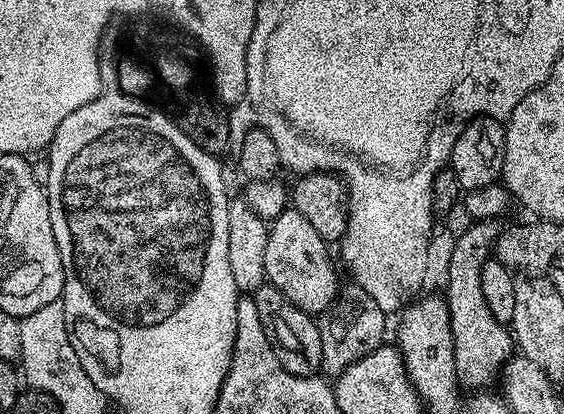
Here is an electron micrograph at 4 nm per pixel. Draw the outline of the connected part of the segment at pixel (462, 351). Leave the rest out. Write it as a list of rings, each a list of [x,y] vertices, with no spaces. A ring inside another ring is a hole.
[[[480,220],[471,223],[470,228],[464,230],[464,234],[460,234],[453,241],[454,249],[450,252],[450,269],[446,272],[447,284],[444,299],[447,308],[450,309],[450,329],[454,339],[456,374],[458,375],[458,383],[463,389],[482,390],[490,386],[494,380],[494,375],[495,378],[499,375],[500,367],[511,358],[516,348],[511,329],[507,325],[501,324],[492,314],[492,310],[488,310],[488,302],[485,301],[484,288],[481,285],[482,268],[491,259],[492,249],[500,235],[500,228],[498,227],[499,225],[492,220]]]

